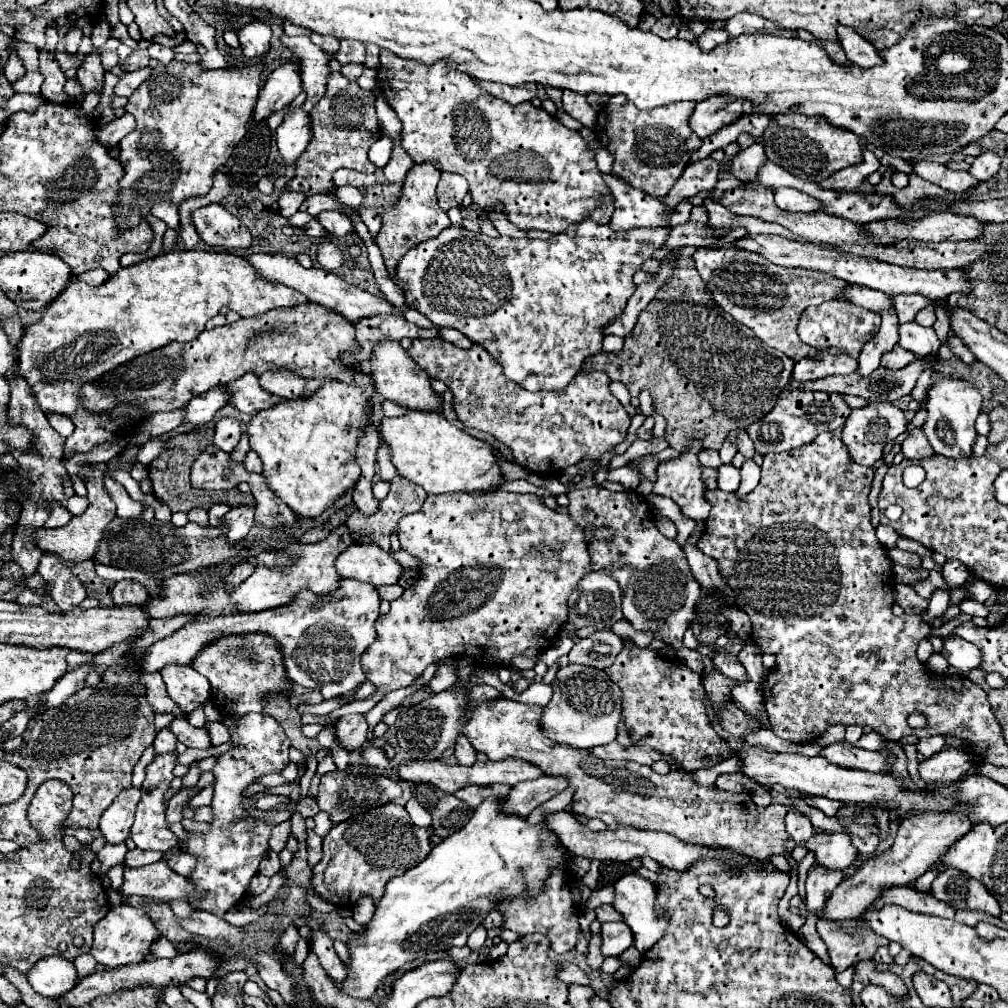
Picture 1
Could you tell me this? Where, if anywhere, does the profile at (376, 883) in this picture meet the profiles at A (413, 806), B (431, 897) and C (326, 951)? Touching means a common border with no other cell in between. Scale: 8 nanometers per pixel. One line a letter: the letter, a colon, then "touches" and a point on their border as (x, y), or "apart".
A: touches (412, 820)
B: touches (402, 874)
C: apart

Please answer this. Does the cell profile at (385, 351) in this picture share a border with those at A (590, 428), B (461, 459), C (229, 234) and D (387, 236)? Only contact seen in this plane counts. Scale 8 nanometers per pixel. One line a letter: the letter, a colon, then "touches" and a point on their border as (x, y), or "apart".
A: touches (418, 365)
B: touches (424, 411)
C: apart
D: apart

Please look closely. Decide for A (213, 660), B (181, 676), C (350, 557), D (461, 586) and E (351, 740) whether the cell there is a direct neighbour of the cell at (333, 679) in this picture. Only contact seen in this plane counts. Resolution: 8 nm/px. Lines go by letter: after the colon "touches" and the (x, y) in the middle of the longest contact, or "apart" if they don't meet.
A: touches (249, 633)
B: touches (176, 663)
C: touches (360, 581)
D: touches (367, 647)
E: apart

